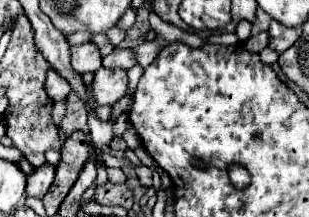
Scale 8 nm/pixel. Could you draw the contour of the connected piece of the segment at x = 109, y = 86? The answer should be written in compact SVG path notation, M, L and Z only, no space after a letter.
M100 67L94 73L94 81L90 85L90 93L92 93L92 101L96 105L114 105L118 99L122 99L126 95L126 71L122 69L104 69Z

